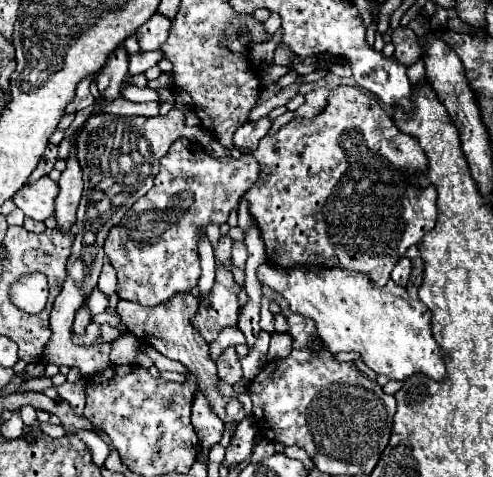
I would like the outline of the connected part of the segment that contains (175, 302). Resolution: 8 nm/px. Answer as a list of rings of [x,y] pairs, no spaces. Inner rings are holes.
[[[186,291],[186,293],[176,293],[174,297],[170,297],[170,301],[166,301],[162,307],[142,307],[138,303],[130,303],[130,301],[118,301],[118,315],[122,319],[122,323],[126,325],[126,329],[136,335],[142,343],[158,349],[164,357],[180,361],[196,379],[198,379],[198,391],[202,391],[202,395],[210,401],[210,407],[214,409],[214,413],[224,421],[224,425],[230,427],[230,431],[236,431],[236,423],[240,421],[238,417],[228,417],[226,413],[226,405],[228,405],[228,397],[224,397],[218,391],[218,375],[216,375],[216,363],[210,359],[208,353],[208,345],[206,341],[200,337],[200,333],[190,325],[190,317],[198,311],[198,299]]]

